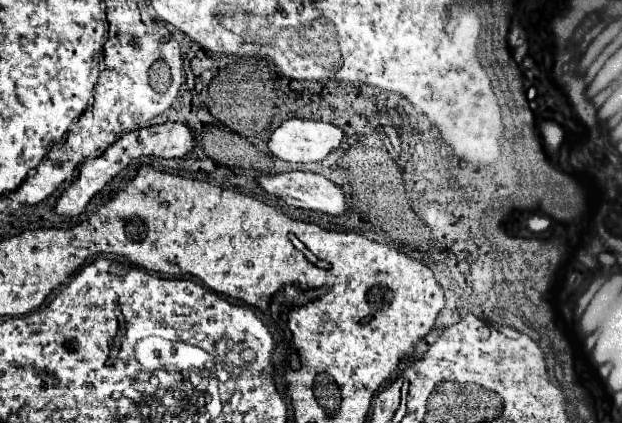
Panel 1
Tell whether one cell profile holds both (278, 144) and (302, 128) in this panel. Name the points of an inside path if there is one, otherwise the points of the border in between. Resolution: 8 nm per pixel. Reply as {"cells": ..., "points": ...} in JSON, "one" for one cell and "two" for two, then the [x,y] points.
{"cells":"one","points":[[290,137]]}

